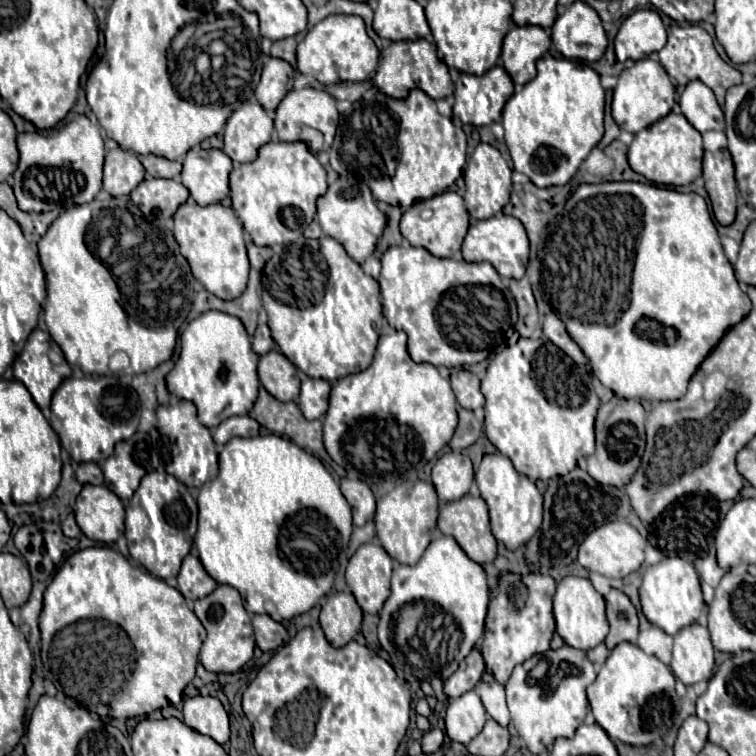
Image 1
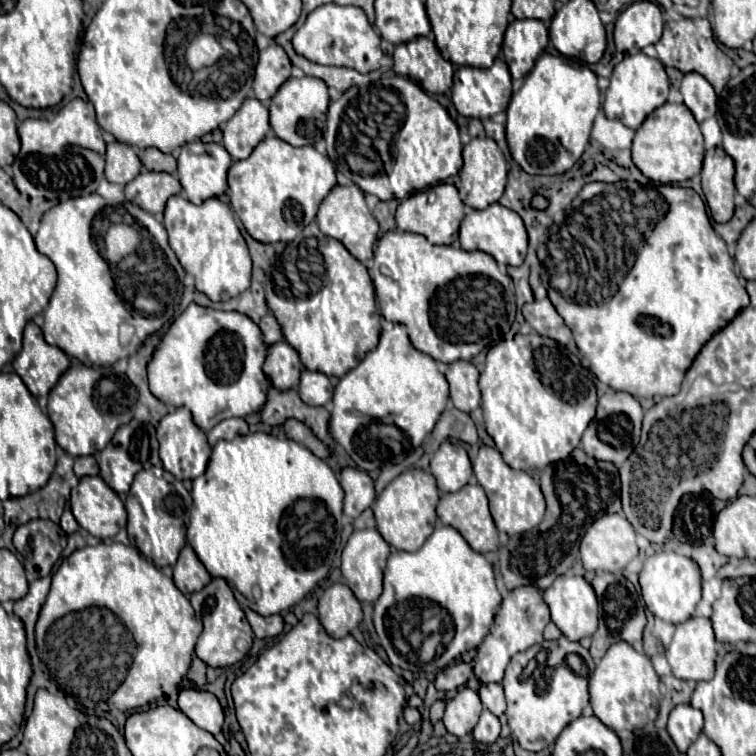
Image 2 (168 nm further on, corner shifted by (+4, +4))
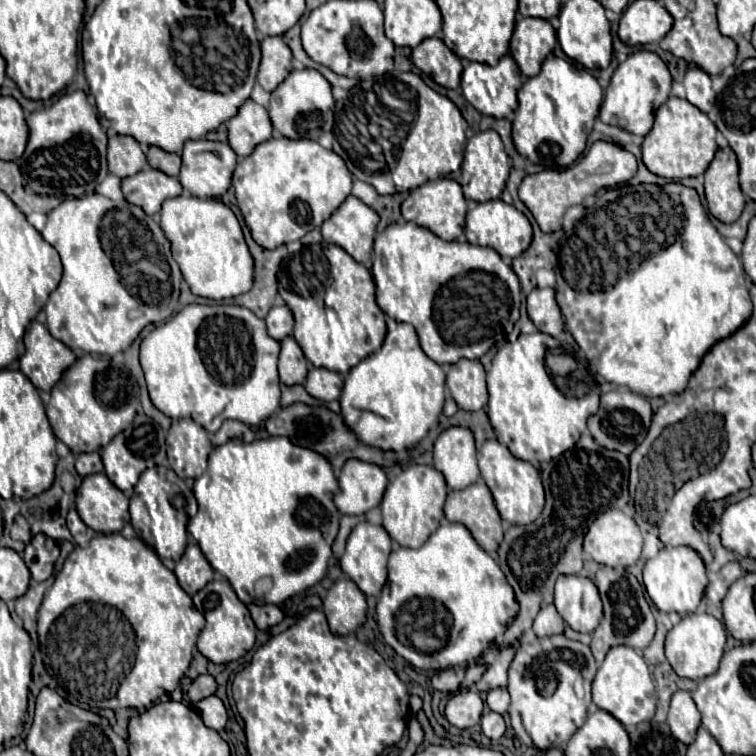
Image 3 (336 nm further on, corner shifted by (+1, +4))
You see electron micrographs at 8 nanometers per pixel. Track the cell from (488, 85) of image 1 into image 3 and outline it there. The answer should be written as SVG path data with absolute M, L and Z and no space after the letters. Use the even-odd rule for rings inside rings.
M505 55L499 59L497 67L489 67L483 63L469 63L463 69L461 75L461 89L465 99L483 115L491 117L505 117L515 111L517 107L517 89L521 87L519 81L519 69L517 63L511 59L511 55Z

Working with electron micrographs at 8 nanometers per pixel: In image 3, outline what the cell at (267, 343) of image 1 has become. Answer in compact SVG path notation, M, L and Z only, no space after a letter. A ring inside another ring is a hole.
M285 305L273 307L269 311L269 315L265 317L265 323L267 323L269 337L273 337L277 341L289 337L291 331L293 331L293 315L291 315L291 311Z

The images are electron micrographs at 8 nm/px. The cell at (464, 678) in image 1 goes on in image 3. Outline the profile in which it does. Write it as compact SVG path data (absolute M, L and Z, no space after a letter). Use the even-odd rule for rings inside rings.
M451 667L451 669L445 669L445 671L433 673L431 685L437 691L449 693L449 691L457 691L459 689L459 683L463 681L463 677L465 677L465 669L463 667Z

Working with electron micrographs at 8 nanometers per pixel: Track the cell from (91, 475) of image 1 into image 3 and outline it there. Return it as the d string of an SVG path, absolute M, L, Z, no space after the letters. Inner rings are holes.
M81 453L81 455L77 455L75 469L81 477L91 475L91 473L103 473L103 463L101 463L99 453Z

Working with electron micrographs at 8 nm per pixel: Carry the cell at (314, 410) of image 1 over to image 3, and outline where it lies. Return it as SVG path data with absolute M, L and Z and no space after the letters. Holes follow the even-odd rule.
M317 367L309 369L305 389L311 397L319 401L335 401L341 395L341 387L343 387L343 377L339 373Z

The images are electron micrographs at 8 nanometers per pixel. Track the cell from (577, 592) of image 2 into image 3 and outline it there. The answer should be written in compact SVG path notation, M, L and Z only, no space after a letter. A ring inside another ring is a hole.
M559 575L555 607L563 621L579 633L593 633L603 617L603 604L595 583L581 575Z

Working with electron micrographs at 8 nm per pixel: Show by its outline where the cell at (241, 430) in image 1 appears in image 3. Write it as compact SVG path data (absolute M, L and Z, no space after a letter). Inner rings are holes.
M225 421L215 435L211 433L211 443L213 443L213 445L223 445L223 443L227 443L231 437L241 437L245 443L249 443L249 441L255 439L253 431L251 431L245 423L241 423L241 421Z

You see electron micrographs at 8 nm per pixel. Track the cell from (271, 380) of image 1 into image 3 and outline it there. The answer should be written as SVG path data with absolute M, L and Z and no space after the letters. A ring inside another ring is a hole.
M293 337L281 341L279 355L279 379L285 385L301 385L307 377L307 359Z

